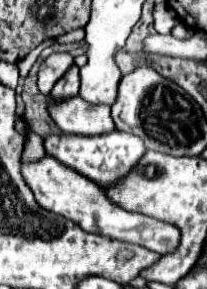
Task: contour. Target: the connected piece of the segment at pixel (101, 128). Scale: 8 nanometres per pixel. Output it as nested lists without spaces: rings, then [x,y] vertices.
[[[79,96],[61,102],[49,102],[49,114],[65,134],[101,136],[115,130],[111,110],[105,104],[85,104]]]

